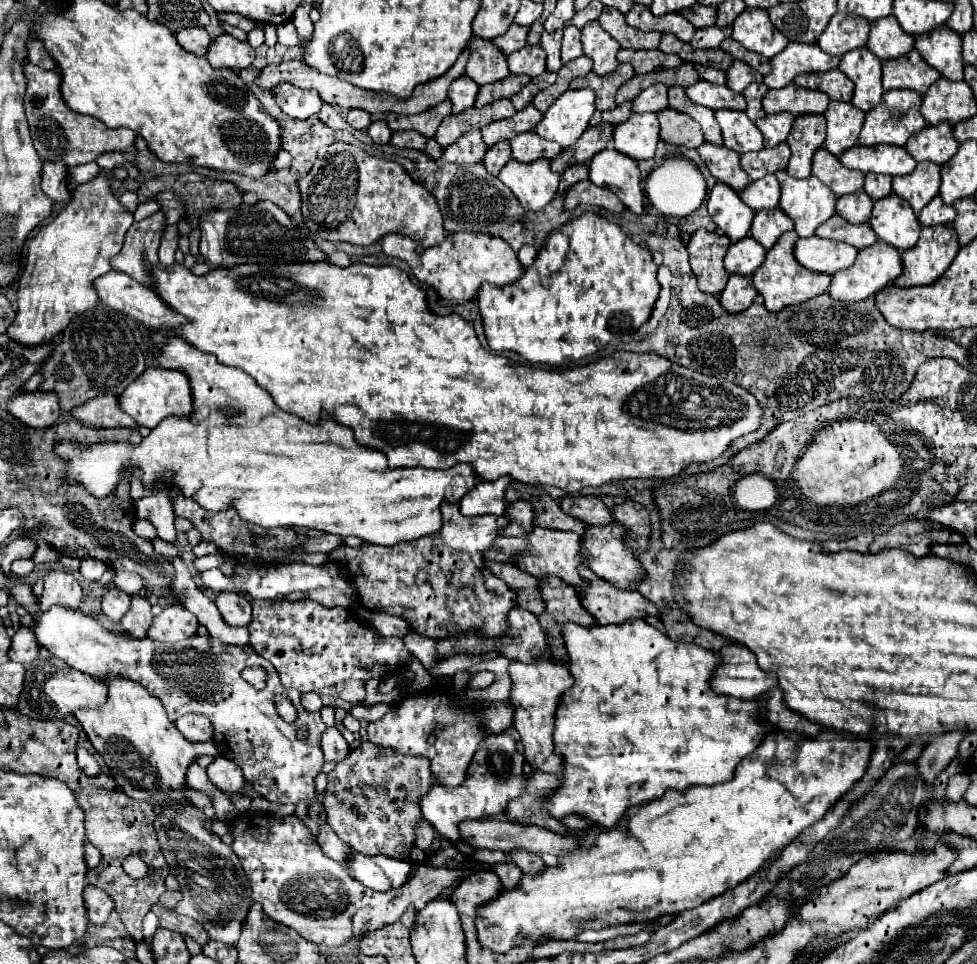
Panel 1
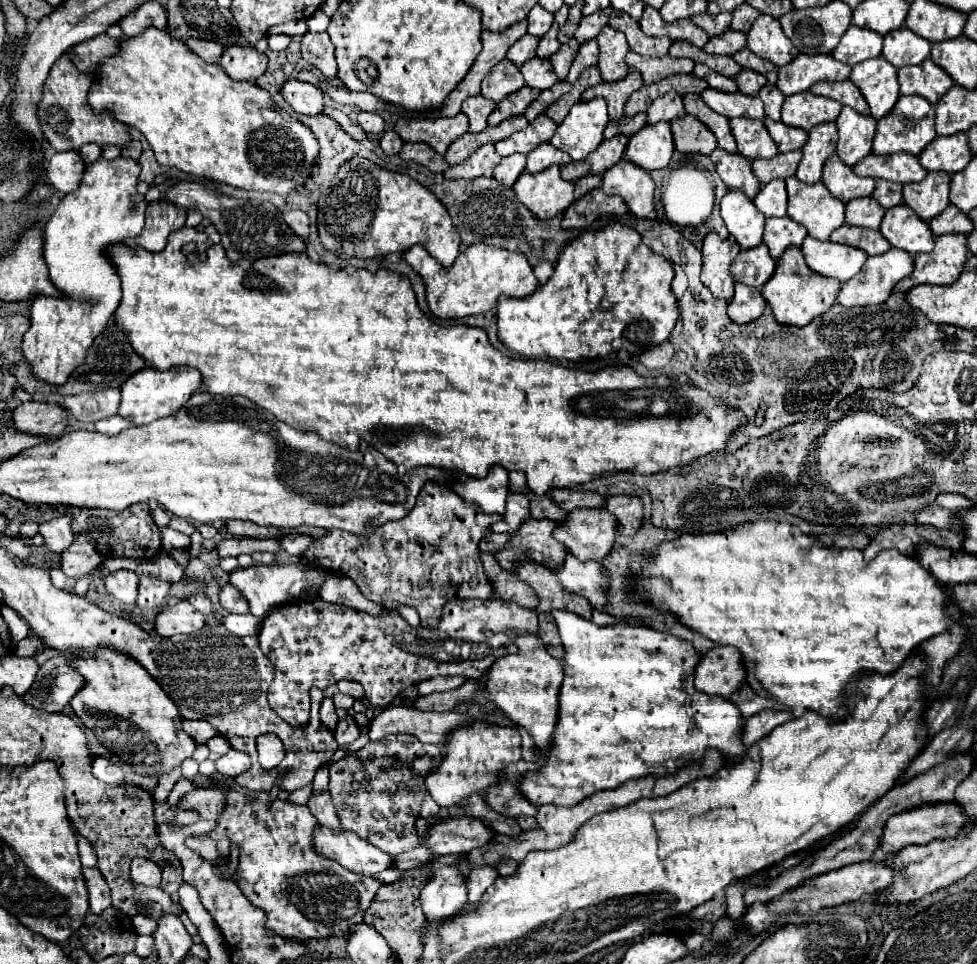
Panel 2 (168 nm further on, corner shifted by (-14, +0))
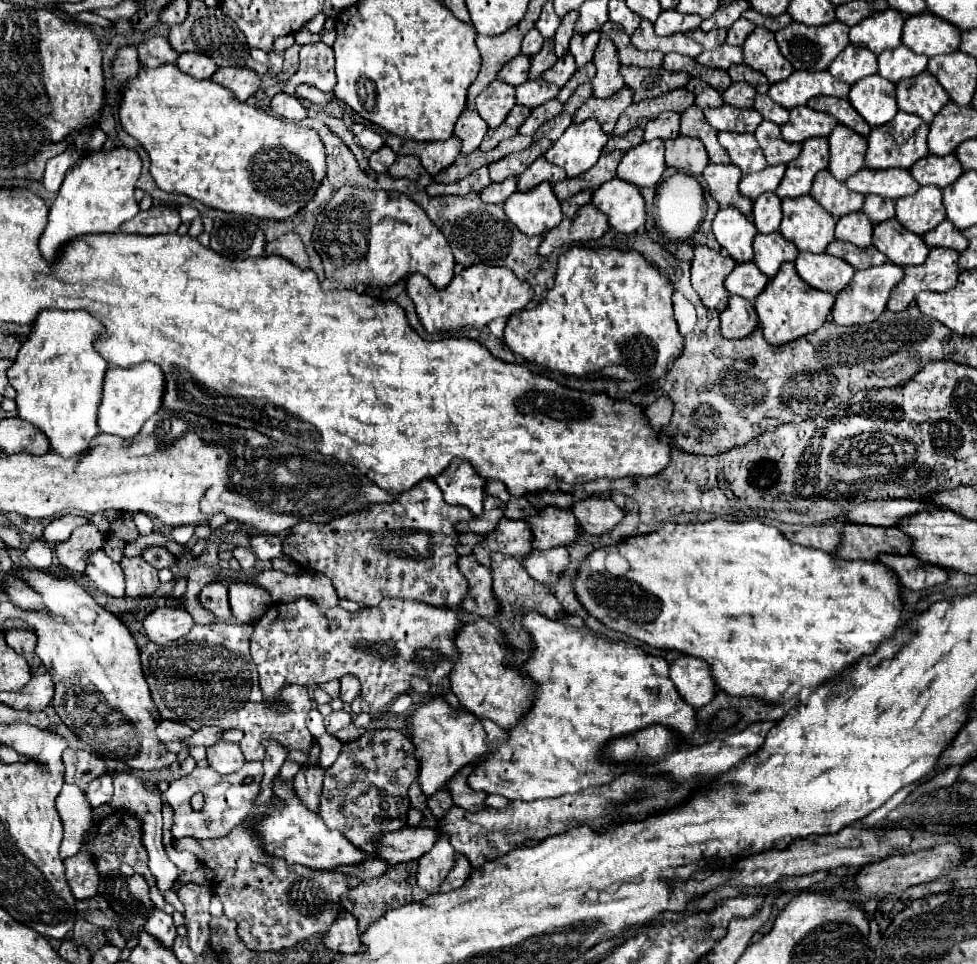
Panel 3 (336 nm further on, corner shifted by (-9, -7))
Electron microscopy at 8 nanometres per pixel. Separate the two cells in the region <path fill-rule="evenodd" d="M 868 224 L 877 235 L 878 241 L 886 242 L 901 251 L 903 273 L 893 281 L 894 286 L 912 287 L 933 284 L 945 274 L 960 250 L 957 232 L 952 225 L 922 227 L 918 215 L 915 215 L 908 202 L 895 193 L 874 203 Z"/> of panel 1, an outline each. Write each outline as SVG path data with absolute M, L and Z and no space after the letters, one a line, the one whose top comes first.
M891 193L891 195L874 203L868 224L877 235L878 241L886 242L886 244L894 246L901 252L909 250L909 248L913 248L917 244L922 227L918 215L915 215L908 202L895 195L895 193Z
M935 225L934 227L921 227L920 238L917 244L909 250L901 252L901 261L903 264L903 273L892 285L900 287L912 286L928 286L933 284L938 278L949 268L951 262L957 253L960 246L958 242L957 232L952 225Z

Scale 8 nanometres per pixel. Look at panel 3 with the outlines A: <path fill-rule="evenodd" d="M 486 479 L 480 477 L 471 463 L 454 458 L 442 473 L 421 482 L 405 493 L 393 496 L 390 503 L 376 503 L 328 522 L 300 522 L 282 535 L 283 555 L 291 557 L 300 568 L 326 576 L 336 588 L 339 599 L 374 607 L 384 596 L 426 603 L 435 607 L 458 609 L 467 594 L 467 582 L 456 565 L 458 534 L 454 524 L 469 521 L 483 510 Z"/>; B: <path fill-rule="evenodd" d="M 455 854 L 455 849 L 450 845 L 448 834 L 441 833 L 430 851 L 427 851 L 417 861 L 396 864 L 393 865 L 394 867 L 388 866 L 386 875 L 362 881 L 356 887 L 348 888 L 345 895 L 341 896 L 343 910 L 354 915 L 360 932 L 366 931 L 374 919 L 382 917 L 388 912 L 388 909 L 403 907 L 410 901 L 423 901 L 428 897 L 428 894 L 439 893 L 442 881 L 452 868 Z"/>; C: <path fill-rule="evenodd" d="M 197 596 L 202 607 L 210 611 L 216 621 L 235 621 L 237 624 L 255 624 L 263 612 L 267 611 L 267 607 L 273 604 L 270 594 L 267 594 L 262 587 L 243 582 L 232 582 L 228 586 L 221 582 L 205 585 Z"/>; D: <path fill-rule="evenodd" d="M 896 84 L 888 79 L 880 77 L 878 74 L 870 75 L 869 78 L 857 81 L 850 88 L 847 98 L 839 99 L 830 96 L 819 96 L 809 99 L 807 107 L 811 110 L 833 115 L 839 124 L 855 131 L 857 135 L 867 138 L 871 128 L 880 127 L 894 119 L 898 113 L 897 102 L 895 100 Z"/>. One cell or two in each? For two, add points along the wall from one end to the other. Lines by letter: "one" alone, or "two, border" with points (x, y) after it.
A: two, border (433, 478), (435, 484), (441, 490), (442, 497), (449, 504), (464, 506), (473, 515)
B: two, border (418, 860), (415, 873), (416, 881), (420, 887), (429, 893)
C: two, border (227, 586), (229, 611), (233, 620)
D: two, border (847, 97), (851, 106), (870, 128)

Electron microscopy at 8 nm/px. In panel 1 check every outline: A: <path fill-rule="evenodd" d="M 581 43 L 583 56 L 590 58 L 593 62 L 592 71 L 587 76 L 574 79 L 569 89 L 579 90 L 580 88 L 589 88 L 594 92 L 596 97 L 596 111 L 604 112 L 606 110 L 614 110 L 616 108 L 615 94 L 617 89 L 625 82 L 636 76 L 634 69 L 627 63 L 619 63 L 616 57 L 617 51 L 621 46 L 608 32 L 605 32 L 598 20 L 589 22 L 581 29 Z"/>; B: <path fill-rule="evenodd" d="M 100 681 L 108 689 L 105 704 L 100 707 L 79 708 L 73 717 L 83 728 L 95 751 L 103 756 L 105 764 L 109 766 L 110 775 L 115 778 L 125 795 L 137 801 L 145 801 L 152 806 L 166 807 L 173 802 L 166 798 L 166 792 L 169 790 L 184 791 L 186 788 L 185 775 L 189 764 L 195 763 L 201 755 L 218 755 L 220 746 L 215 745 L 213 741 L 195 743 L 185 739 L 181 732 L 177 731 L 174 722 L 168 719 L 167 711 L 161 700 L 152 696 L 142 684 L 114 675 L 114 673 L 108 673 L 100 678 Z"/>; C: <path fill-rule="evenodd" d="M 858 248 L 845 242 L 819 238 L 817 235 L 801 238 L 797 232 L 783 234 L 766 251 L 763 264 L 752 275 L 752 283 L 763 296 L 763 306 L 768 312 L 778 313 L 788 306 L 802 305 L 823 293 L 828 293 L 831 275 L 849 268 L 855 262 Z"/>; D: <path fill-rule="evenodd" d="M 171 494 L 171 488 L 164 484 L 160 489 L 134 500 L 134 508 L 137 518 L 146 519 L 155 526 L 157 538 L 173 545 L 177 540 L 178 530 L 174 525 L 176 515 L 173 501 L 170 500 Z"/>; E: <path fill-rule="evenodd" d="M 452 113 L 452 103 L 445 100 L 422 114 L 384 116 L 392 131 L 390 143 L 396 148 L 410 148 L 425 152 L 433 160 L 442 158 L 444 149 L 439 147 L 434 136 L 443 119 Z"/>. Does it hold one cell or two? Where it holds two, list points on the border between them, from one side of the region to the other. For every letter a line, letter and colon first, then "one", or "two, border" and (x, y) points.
A: two, border (619, 63), (612, 71), (605, 75), (598, 75), (592, 72)
B: one
C: two, border (799, 236), (793, 244), (794, 257), (804, 267), (830, 275)
D: one
E: two, border (392, 133), (398, 130), (413, 130), (433, 138)

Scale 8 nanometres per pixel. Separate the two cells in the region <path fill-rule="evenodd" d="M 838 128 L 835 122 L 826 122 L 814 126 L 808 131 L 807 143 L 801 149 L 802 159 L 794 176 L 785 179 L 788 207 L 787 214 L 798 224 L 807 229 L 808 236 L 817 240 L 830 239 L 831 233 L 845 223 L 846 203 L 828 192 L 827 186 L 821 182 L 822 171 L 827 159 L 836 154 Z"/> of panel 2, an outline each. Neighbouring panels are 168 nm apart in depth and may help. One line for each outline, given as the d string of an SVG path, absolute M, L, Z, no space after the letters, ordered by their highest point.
M835 122L814 126L808 131L807 143L801 149L802 159L794 176L806 184L816 184L821 180L827 159L836 154L838 128Z
M789 176L785 182L789 218L803 225L811 238L829 240L831 233L845 223L846 203L828 192L821 181L806 184L797 176Z

